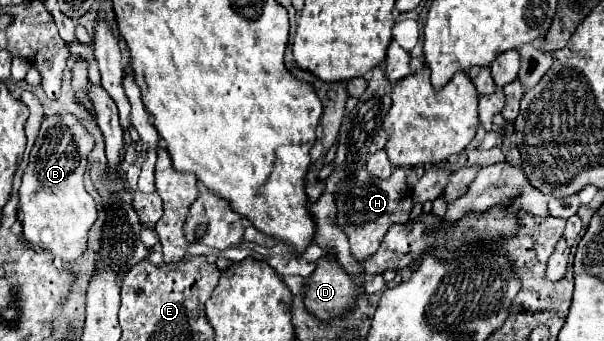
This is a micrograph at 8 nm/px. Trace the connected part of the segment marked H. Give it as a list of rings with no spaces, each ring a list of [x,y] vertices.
[[[395,168],[391,178],[379,180],[367,174],[367,170],[359,170],[355,178],[345,180],[339,186],[337,194],[337,226],[347,234],[351,254],[357,260],[365,260],[379,248],[383,236],[393,224],[405,224],[409,220],[413,208],[411,190],[405,184],[405,170]]]

